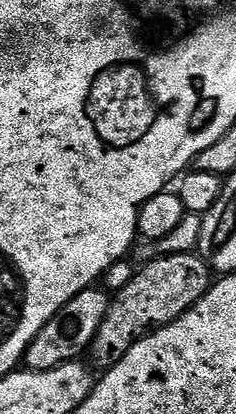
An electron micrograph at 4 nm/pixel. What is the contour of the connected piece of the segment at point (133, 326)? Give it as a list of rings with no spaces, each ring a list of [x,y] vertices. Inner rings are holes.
[[[195,252],[193,254],[168,254],[151,258],[145,263],[143,270],[139,269],[132,280],[128,280],[128,284],[124,284],[124,288],[117,291],[111,297],[110,307],[104,316],[104,324],[100,324],[100,332],[96,332],[94,337],[94,345],[92,347],[92,355],[94,354],[93,365],[99,366],[99,371],[105,372],[119,362],[124,356],[124,352],[128,352],[128,348],[132,348],[132,344],[139,338],[145,338],[147,334],[151,334],[153,330],[159,330],[161,326],[167,326],[176,321],[184,312],[188,312],[194,307],[198,301],[210,290],[212,285],[212,271],[210,265],[202,259],[201,254]]]

